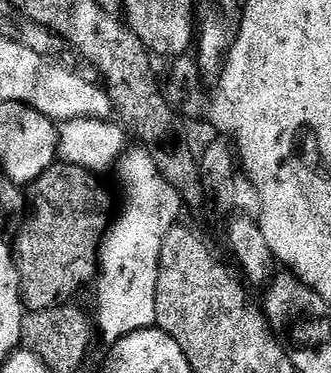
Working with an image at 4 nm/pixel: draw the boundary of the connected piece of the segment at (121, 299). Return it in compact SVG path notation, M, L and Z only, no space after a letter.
M130 147L115 165L115 173L117 172L118 178L121 179L121 192L125 195L125 201L123 201L122 204L120 201L119 211L116 213L109 231L105 233L99 244L99 271L95 276L95 289L97 288L97 322L95 318L95 324L97 328L98 326L101 327L101 336L106 340L106 345L109 346L112 346L116 340L123 339L127 334L138 332L144 328L152 328L156 325L157 315L155 314L155 294L157 293L157 283L159 282L159 254L161 253L161 247L163 246L163 238L167 238L167 234L170 230L172 230L178 221L180 221L177 219L181 216L181 210L183 211L181 194L177 193L176 190L168 184L163 174L161 174L153 164L149 153L142 150L140 147L134 147L135 148L133 149Z

